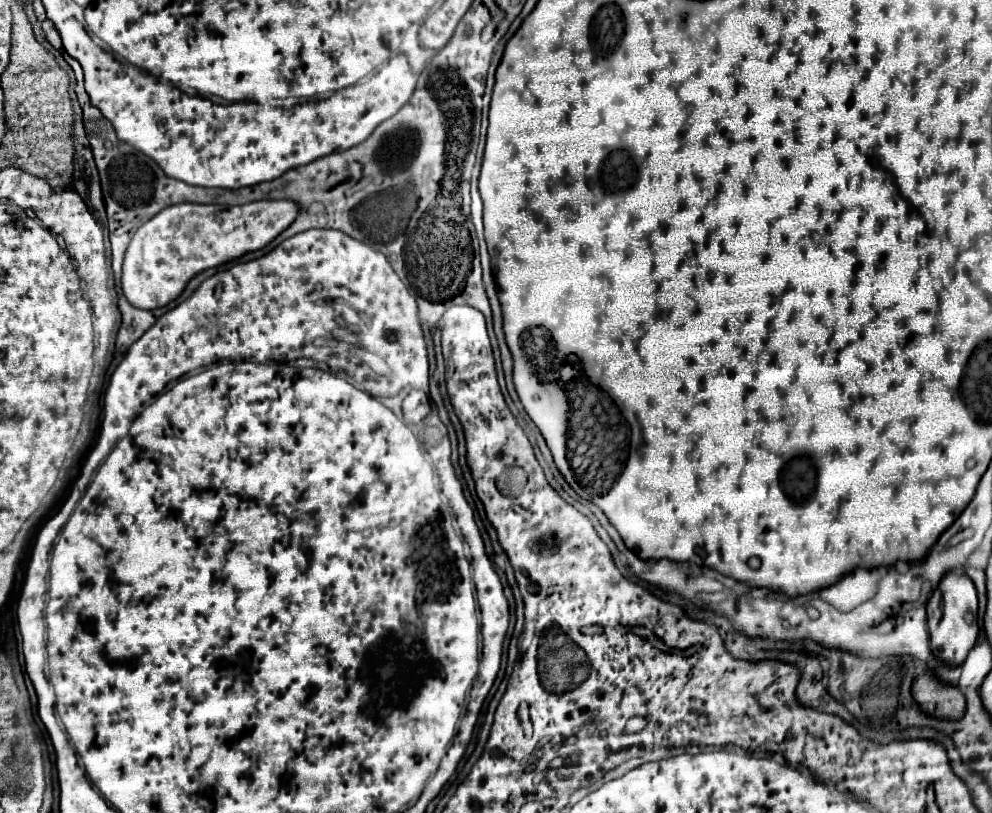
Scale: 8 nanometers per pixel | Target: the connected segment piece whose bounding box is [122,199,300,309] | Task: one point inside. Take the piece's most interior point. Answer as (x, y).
(166, 252)

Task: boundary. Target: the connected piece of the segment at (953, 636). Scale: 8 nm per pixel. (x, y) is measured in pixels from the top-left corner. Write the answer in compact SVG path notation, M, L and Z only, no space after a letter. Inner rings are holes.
M948 571L938 589L938 601L928 603L928 625L930 625L930 643L934 655L946 663L962 663L974 645L974 631L970 629L970 621L976 621L976 587L974 583L958 571Z

